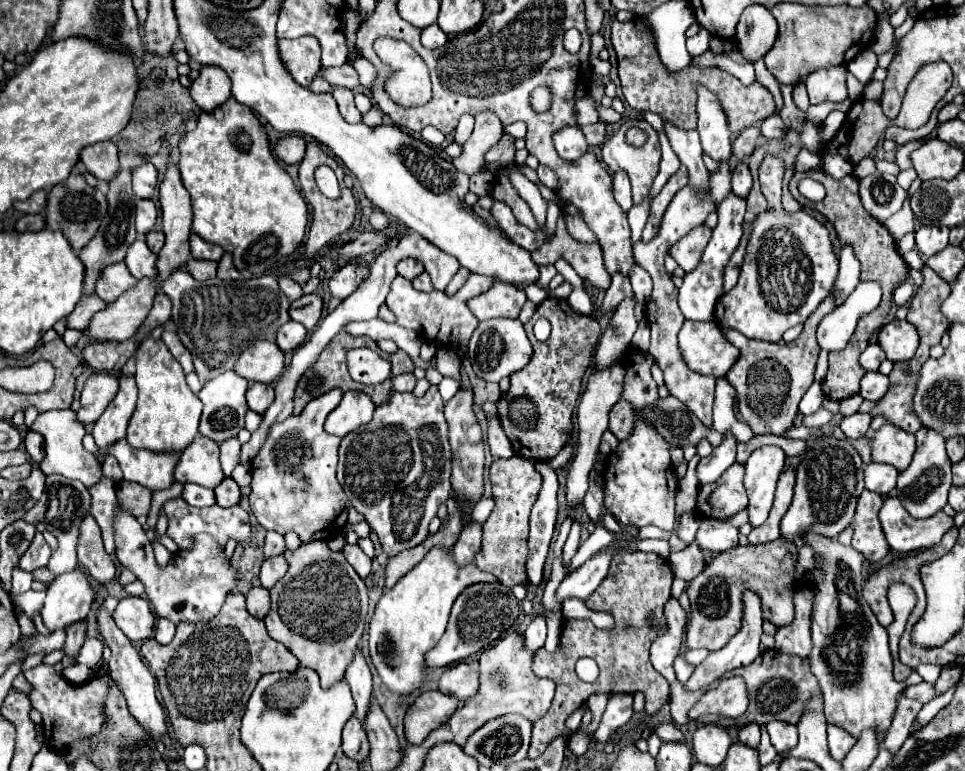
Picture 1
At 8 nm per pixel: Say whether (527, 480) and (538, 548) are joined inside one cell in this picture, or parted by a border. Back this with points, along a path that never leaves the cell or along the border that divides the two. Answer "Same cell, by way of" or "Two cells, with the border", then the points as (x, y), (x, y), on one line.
Two cells, with the border (529, 583), (526, 573), (529, 553), (527, 546), (529, 520), (532, 507), (536, 502), (542, 484), (542, 475), (535, 469), (535, 462)

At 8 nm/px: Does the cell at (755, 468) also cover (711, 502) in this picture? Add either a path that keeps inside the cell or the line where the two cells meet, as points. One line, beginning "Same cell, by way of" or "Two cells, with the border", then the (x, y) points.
Two cells, with the border (745, 464), (744, 487), (749, 499), (749, 503), (746, 510)

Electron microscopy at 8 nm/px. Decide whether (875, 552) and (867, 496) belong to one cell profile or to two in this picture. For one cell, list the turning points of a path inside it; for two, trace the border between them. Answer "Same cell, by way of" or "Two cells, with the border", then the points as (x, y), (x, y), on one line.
Same cell, by way of (866, 533)

